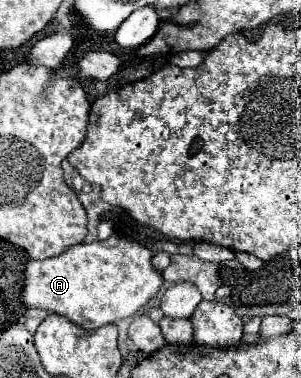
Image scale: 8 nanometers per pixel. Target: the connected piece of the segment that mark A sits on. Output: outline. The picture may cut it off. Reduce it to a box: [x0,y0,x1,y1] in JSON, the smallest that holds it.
[21,234,163,330]

